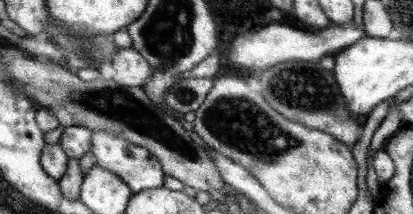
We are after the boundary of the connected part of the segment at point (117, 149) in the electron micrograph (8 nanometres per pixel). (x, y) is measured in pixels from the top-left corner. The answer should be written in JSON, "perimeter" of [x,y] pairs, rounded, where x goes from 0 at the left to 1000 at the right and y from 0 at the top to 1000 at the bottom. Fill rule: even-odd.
{"perimeter":[[[252,612],[228,617],[228,682],[223,710],[235,738],[232,771],[247,771],[249,790],[266,794],[283,827],[293,827],[315,883],[327,902],[395,874],[400,846],[400,794],[392,785],[383,734],[375,734],[363,701],[346,682],[327,678],[324,664],[308,659],[286,626],[271,626]]]}

